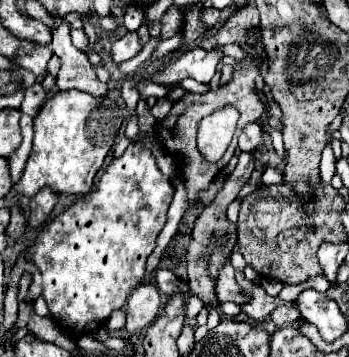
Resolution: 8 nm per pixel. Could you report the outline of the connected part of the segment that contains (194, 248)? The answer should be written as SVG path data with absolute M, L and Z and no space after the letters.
M241 152L239 156L239 164L237 168L229 174L223 190L215 196L213 204L207 206L201 216L195 220L193 224L193 232L191 232L191 244L189 244L189 252L187 252L187 278L189 278L189 286L191 292L197 294L205 306L213 304L215 306L215 278L217 278L217 270L223 266L225 258L229 258L229 254L233 252L233 248L237 246L237 234L235 234L235 226L231 226L225 220L225 210L227 206L237 198L239 190L243 188L243 184L251 178L251 172L255 170L255 160L249 152Z

